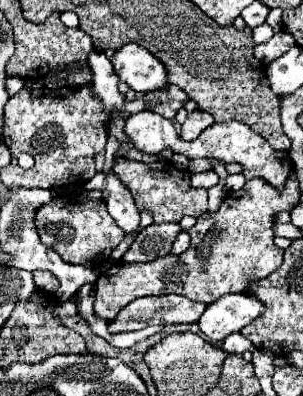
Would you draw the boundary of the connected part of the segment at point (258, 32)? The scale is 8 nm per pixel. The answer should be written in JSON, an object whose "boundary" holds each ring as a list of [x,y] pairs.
{"boundary":[[[263,23],[263,25],[259,25],[259,27],[253,29],[253,39],[255,39],[255,43],[265,43],[265,41],[269,41],[271,37],[273,37],[273,29],[271,29],[267,23]]]}

